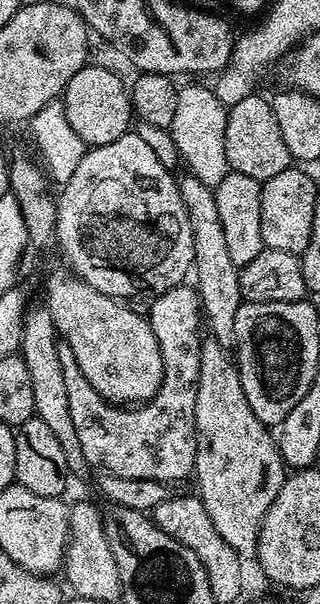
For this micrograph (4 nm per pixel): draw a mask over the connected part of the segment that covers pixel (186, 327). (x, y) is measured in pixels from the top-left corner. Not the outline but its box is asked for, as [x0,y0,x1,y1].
[59,286,203,482]

